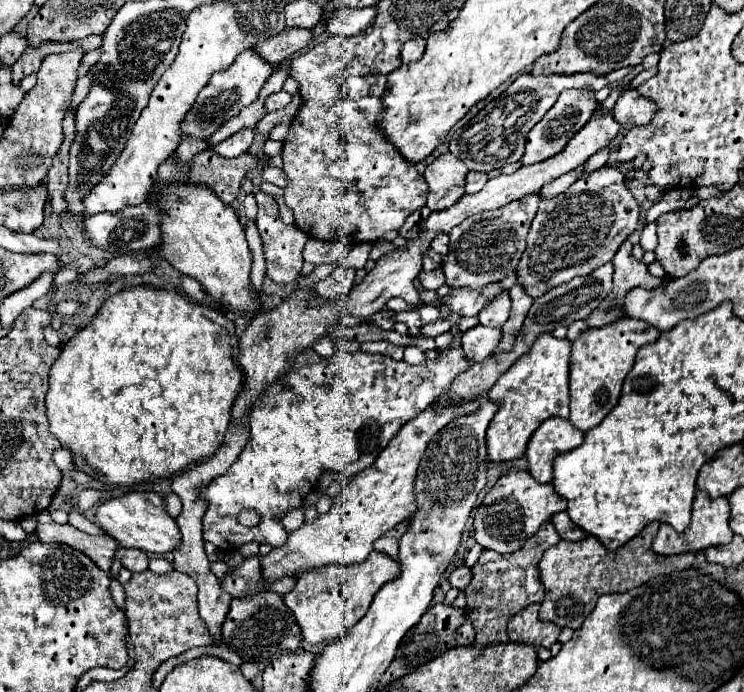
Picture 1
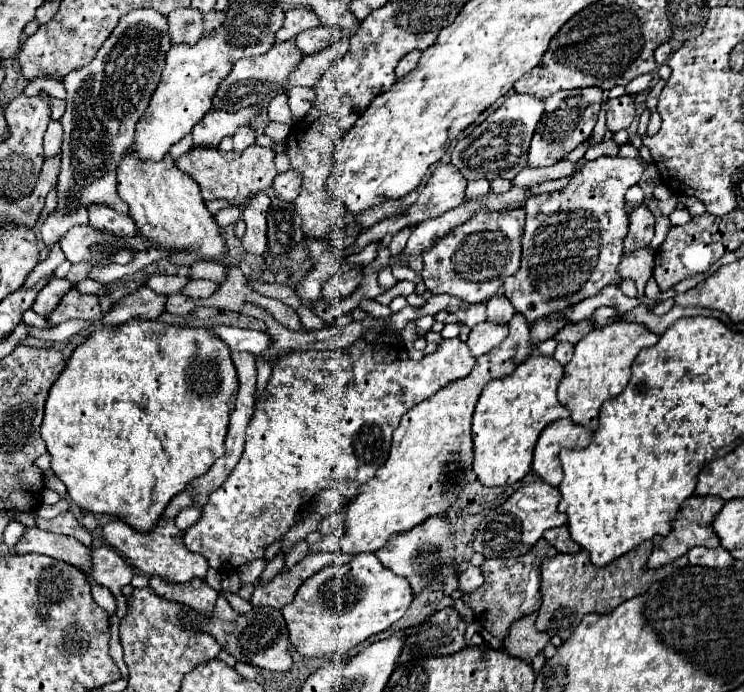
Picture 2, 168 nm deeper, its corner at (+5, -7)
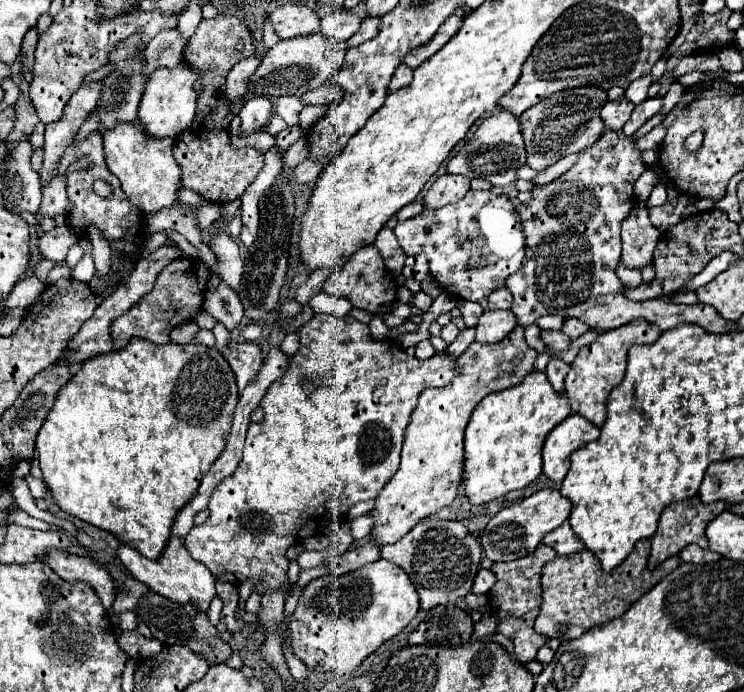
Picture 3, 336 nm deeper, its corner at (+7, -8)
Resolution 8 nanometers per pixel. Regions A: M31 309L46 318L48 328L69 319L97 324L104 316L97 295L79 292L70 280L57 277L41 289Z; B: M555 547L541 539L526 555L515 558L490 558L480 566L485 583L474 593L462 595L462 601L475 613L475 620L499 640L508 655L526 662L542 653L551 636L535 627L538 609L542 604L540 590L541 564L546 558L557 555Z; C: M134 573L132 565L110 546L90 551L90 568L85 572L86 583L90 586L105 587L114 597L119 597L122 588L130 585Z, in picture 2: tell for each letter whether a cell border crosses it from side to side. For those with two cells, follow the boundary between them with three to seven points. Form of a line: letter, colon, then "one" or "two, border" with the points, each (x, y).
A: two, border (74, 286), (58, 302), (45, 317)
B: two, border (537, 612), (524, 614), (517, 618), (508, 627), (504, 638), (499, 641)
C: one

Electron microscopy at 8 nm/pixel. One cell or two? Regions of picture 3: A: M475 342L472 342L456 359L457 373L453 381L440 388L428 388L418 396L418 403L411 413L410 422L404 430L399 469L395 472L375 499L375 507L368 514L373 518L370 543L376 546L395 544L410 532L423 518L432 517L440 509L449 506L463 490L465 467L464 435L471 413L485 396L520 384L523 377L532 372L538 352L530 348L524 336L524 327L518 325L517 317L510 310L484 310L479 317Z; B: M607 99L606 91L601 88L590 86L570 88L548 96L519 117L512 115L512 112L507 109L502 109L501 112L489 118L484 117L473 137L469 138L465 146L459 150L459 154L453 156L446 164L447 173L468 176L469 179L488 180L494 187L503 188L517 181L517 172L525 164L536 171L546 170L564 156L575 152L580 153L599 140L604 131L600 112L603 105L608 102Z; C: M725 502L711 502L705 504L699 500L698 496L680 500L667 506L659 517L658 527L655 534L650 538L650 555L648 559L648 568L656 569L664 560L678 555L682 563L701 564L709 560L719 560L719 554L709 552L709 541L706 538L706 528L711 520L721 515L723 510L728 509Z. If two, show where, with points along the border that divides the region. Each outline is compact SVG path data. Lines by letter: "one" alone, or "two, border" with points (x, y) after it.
A: two, border (518, 325), (504, 338), (492, 344), (475, 341)
B: two, border (519, 117), (518, 122), (524, 143), (526, 163)
C: two, border (706, 549), (697, 544), (689, 543), (678, 555)

